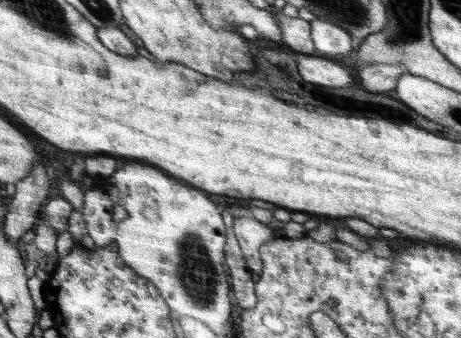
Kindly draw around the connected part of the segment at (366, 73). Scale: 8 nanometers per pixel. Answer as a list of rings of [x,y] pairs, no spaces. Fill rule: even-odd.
[[[370,64],[364,66],[358,72],[360,84],[364,90],[374,93],[382,93],[394,90],[398,77],[409,73],[401,64]]]

